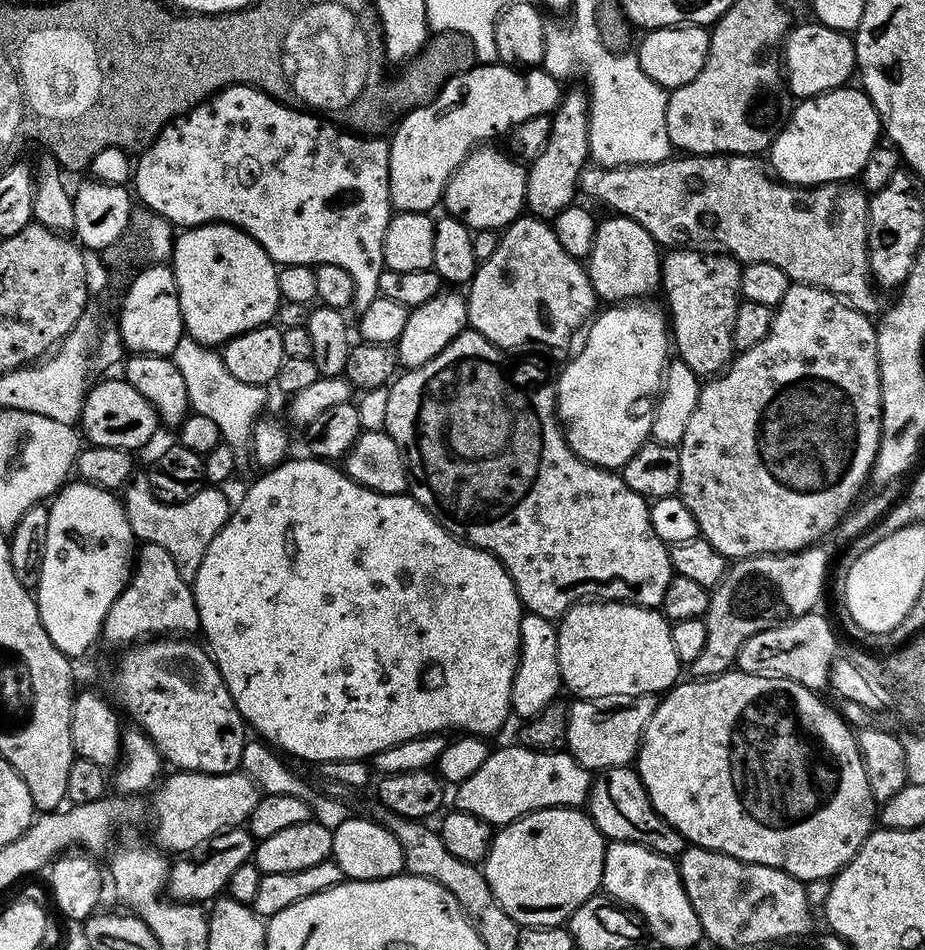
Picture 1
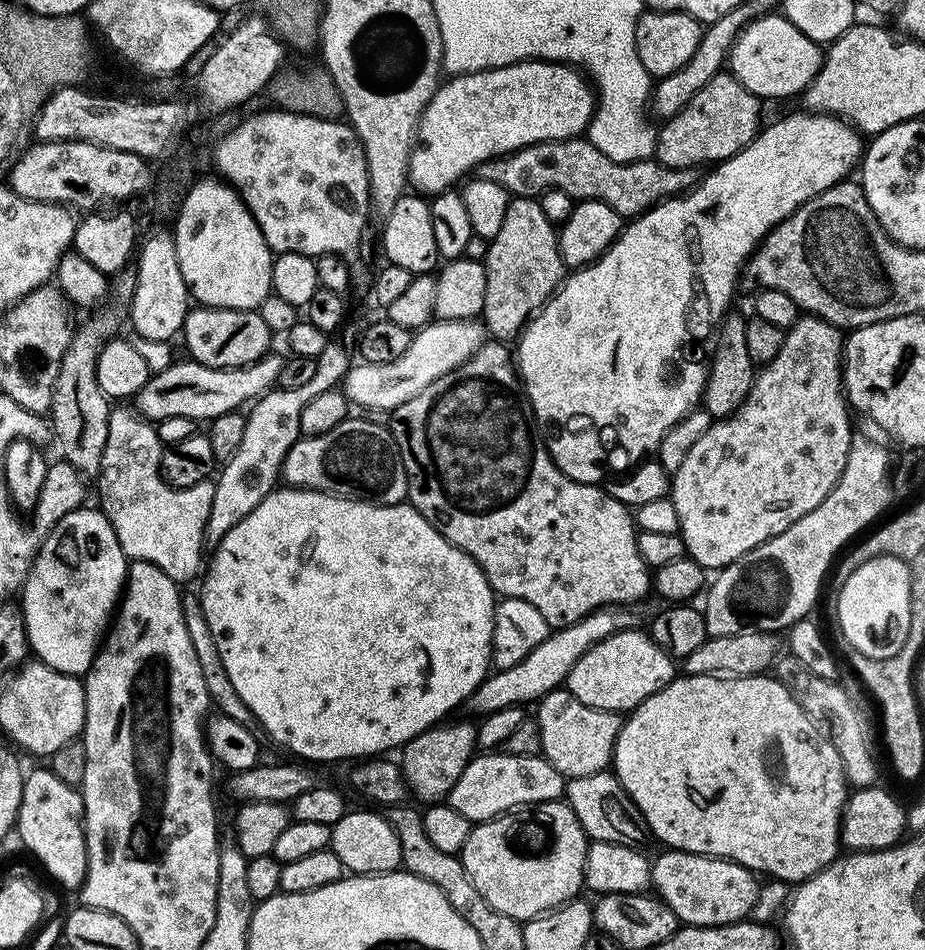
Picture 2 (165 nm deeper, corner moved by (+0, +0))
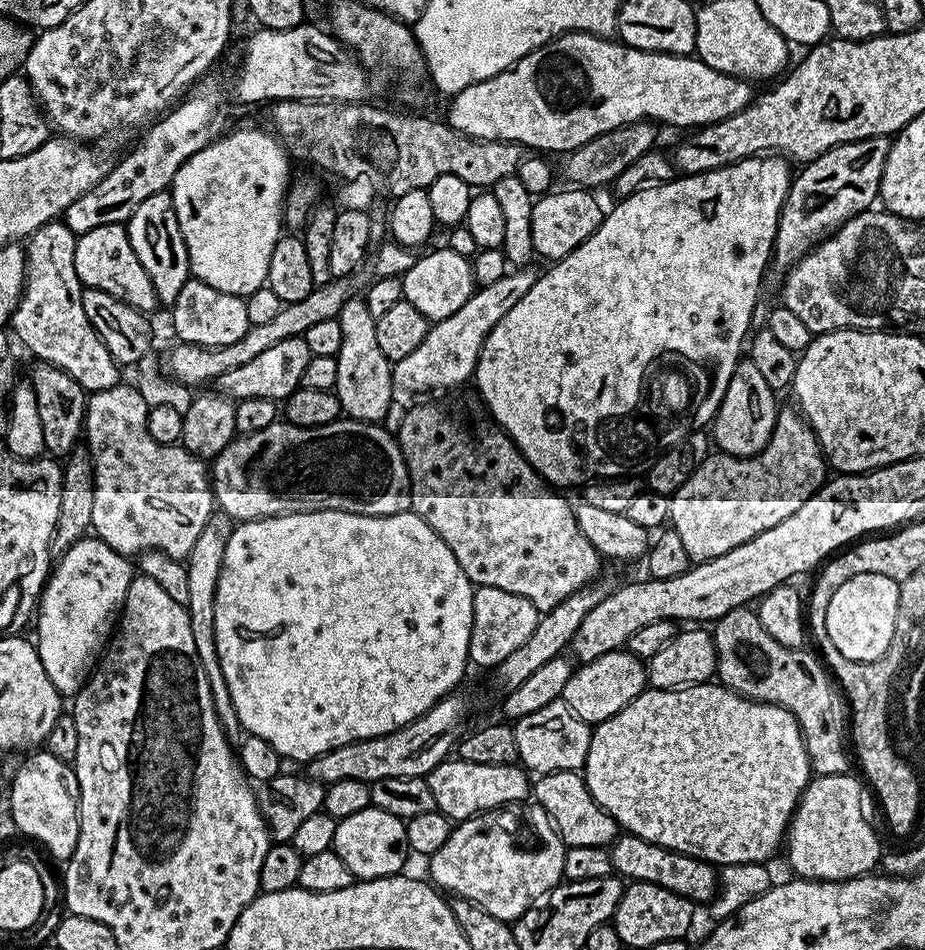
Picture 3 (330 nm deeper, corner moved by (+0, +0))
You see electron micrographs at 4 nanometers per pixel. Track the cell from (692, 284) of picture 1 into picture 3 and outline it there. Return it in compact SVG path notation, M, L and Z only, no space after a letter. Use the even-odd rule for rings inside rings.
M741 359L736 365L734 374L730 378L730 386L726 386L726 394L720 404L715 405L716 421L710 424L710 440L716 444L721 453L725 456L756 456L770 442L772 431L776 425L776 414L778 411L777 393L763 380L762 374L754 367L754 362L750 359Z

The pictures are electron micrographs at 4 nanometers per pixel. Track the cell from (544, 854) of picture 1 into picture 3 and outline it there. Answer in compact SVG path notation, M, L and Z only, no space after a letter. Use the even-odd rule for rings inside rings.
M517 802L502 808L491 808L489 812L479 812L468 820L459 821L453 827L450 838L446 838L442 850L435 852L427 864L428 872L432 875L431 883L437 889L482 906L482 910L486 910L486 914L494 914L494 918L515 922L535 901L547 896L551 888L564 880L565 851L565 842L552 825L546 810L535 802Z

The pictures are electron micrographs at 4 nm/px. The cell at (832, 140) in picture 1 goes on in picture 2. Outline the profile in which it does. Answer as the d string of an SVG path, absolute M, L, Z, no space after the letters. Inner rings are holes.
M799 110L800 112L796 112L793 116L784 116L781 120L776 120L772 125L765 127L763 130L757 132L756 137L754 137L750 143L745 146L742 151L738 154L734 154L728 160L721 160L719 163L715 165L711 170L705 171L708 172L703 173L702 179L693 184L691 188L686 192L681 192L679 196L670 196L667 200L662 200L660 203L655 204L653 208L648 208L644 211L641 216L629 219L627 223L623 225L620 229L620 237L617 238L615 242L613 242L610 247L605 250L599 258L592 264L585 264L582 268L577 268L575 271L571 273L561 283L560 287L553 292L552 297L550 297L547 302L545 302L543 308L540 309L539 312L536 313L535 316L532 317L531 320L528 321L524 326L524 331L520 333L518 339L514 344L514 363L516 365L517 373L520 377L520 382L522 385L523 395L528 397L528 401L532 403L532 413L539 420L548 420L551 416L572 416L572 412L588 412L588 416L628 416L628 449L634 450L635 452L644 453L644 454L652 454L659 449L660 443L662 442L662 438L666 438L666 434L670 429L676 424L677 420L680 420L686 415L687 412L693 411L701 403L703 394L704 394L704 383L708 380L708 368L706 367L705 360L706 356L703 356L700 351L703 350L704 344L703 340L711 341L713 337L717 335L718 329L724 319L725 316L729 315L730 309L728 308L732 304L732 295L736 292L736 284L741 283L742 273L744 270L744 265L749 256L755 252L757 246L764 241L766 238L766 234L769 230L773 228L776 224L781 224L782 221L786 219L790 214L794 214L801 208L802 205L807 202L810 198L814 198L818 194L822 194L826 189L830 186L834 186L835 184L840 183L841 180L845 179L849 175L848 172L857 167L862 159L862 143L860 144L860 140L862 140L861 133L857 132L855 128L852 127L851 124L846 120L841 120L839 116L830 116L827 114L813 114L807 110Z

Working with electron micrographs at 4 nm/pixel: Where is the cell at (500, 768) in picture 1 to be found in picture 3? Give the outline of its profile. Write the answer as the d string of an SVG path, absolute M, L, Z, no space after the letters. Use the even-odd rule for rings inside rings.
M449 758L434 766L426 779L434 794L436 811L453 822L468 820L491 808L527 801L530 796L530 776L519 763L490 766L474 759Z

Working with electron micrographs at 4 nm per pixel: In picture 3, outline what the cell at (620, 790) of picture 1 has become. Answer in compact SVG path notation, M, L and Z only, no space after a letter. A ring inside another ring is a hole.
M579 771L575 772L546 772L539 777L540 780L531 785L530 792L535 803L546 810L546 814L552 820L552 825L558 830L558 834L563 838L568 848L578 846L594 846L603 848L611 845L618 835L618 825L615 818L590 794L586 786L583 775Z

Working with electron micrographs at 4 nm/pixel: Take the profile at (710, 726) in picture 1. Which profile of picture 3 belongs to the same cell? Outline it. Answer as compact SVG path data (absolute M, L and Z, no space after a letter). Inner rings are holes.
M705 682L702 684L690 684L686 688L654 688L649 687L647 690L641 692L638 698L634 698L630 703L625 706L622 710L618 710L618 714L614 714L610 718L606 718L602 723L595 725L592 728L592 737L590 738L590 750L586 754L586 762L582 769L582 775L586 786L590 790L590 794L594 798L594 802L598 802L598 806L602 806L602 810L606 810L611 814L617 825L625 833L641 836L643 840L649 840L654 842L658 846L663 848L669 848L675 852L684 852L688 856L697 856L699 860L707 860L709 864L713 866L723 866L729 864L764 864L768 862L772 855L776 851L781 851L782 841L785 839L786 833L788 831L788 825L792 822L792 816L796 813L796 806L800 803L800 795L804 793L804 788L807 786L808 781L813 779L814 773L812 770L812 763L808 757L808 751L804 745L804 736L800 732L800 727L798 722L794 719L785 708L779 708L776 704L765 704L763 700L747 700L744 696L740 696L736 692L730 691L728 688L725 688L723 684L719 682Z

